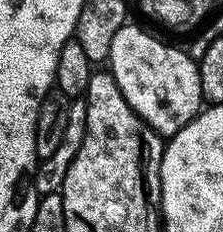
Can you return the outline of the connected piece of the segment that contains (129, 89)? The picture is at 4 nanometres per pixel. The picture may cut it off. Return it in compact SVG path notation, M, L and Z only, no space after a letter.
M134 24L123 26L121 32L113 36L109 73L117 80L117 88L121 88L133 112L137 112L137 116L160 136L181 132L181 128L204 109L205 99L196 59Z

